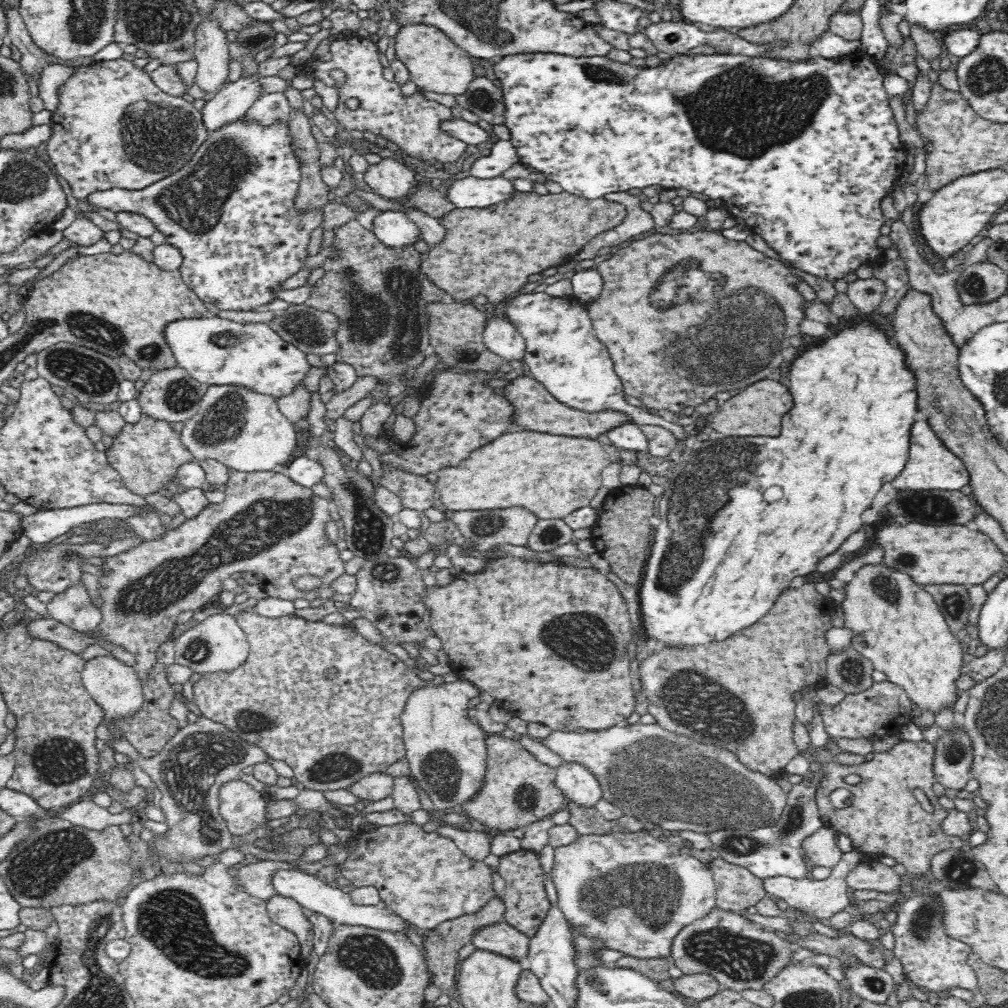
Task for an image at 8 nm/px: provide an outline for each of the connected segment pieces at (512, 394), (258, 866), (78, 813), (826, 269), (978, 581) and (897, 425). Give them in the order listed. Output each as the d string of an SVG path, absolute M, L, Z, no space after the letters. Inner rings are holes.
M524 375L508 380L502 389L496 391L498 395L506 397L506 401L514 407L512 421L515 430L526 432L540 432L545 434L561 435L562 437L585 437L596 439L600 434L612 428L632 422L626 413L618 413L612 409L597 413L571 409L558 402L540 382Z
M259 861L254 864L243 866L238 871L238 883L252 896L263 901L269 901L277 895L272 885L272 874L278 868L293 869L289 863L284 861Z
M88 798L80 800L57 816L68 820L77 830L104 830L109 825L131 824L134 808L124 809L120 814L110 814L106 808L94 804Z
M863 49L846 56L824 58L810 56L808 60L788 60L772 58L767 55L758 57L745 54L703 54L680 53L663 60L654 67L634 67L629 63L620 63L605 56L571 57L556 53L522 53L502 56L491 67L491 77L501 82L503 93L504 122L510 129L510 142L516 148L519 162L527 164L544 174L546 179L558 182L567 193L594 200L610 192L626 192L632 188L661 186L663 189L686 188L690 192L704 194L712 200L721 200L723 208L747 226L752 233L762 234L769 247L792 262L796 268L826 278L840 280L848 272L855 272L862 264L878 265L881 249L876 246L884 216L880 211L880 202L896 188L897 178L906 162L907 148L900 141L900 133L894 112L888 104L883 80L886 73L880 60L868 55Z
M968 525L884 526L878 532L878 544L884 546L884 564L910 574L919 585L959 584L966 587L981 585L1006 566L1006 555L986 534L970 530Z
M864 314L858 319L840 323L835 328L836 332L832 338L808 346L794 360L794 364L790 366L788 390L794 396L796 408L784 414L780 436L776 438L732 437L718 440L716 444L706 443L706 446L695 446L689 453L684 453L676 467L668 473L668 483L664 485L664 493L661 494L662 498L658 502L656 512L661 516L661 525L653 529L653 546L645 564L644 576L637 588L641 605L640 620L645 637L654 636L662 640L666 646L696 646L712 640L724 640L734 632L748 628L772 608L774 600L780 596L780 592L784 592L790 586L792 578L814 572L820 558L836 552L850 534L862 528L862 520L860 520L862 512L868 510L878 490L904 470L909 459L910 428L914 424L914 414L918 411L916 375L911 373L910 367L906 365L906 350L902 350L901 346L887 338L883 329L867 317L870 315ZM772 486L778 486L782 490L782 496L776 502L768 502L768 498L764 496L766 490Z

